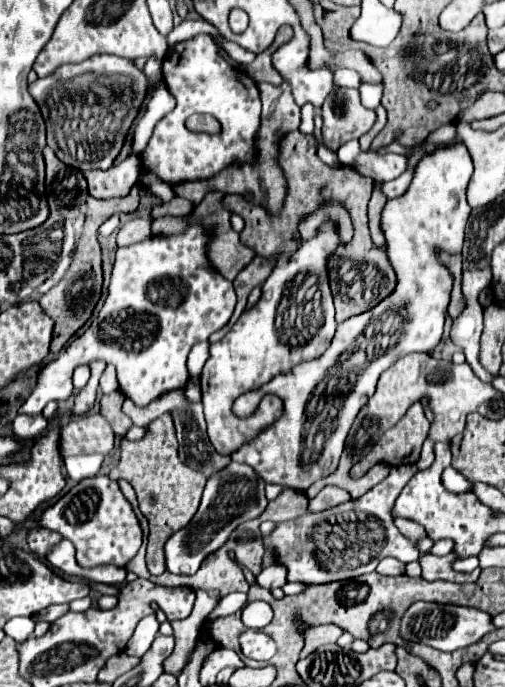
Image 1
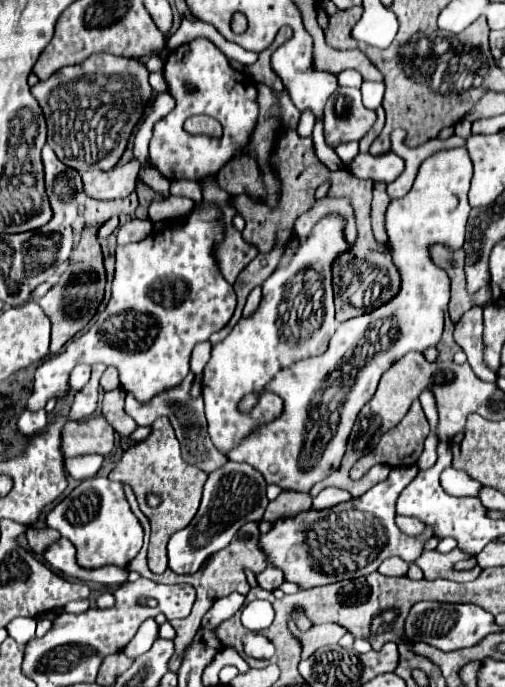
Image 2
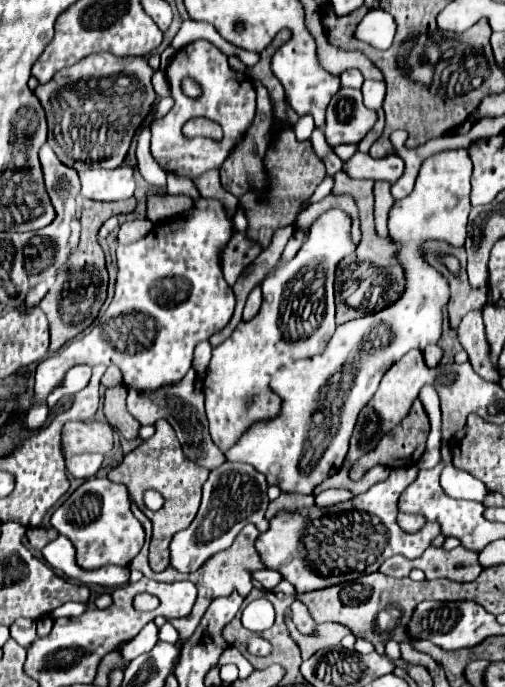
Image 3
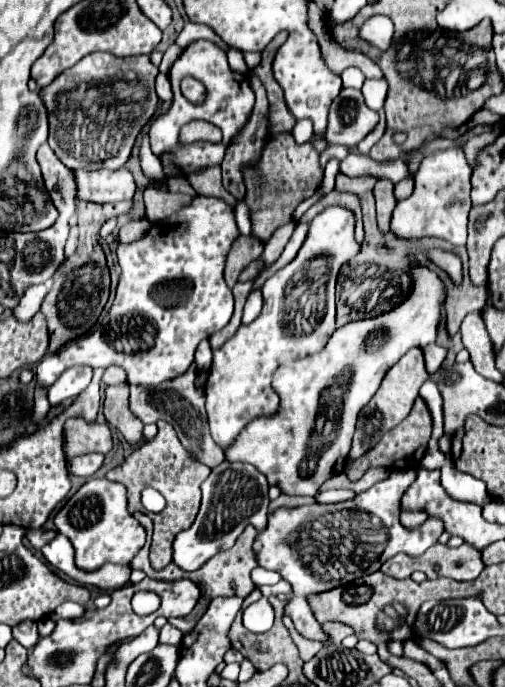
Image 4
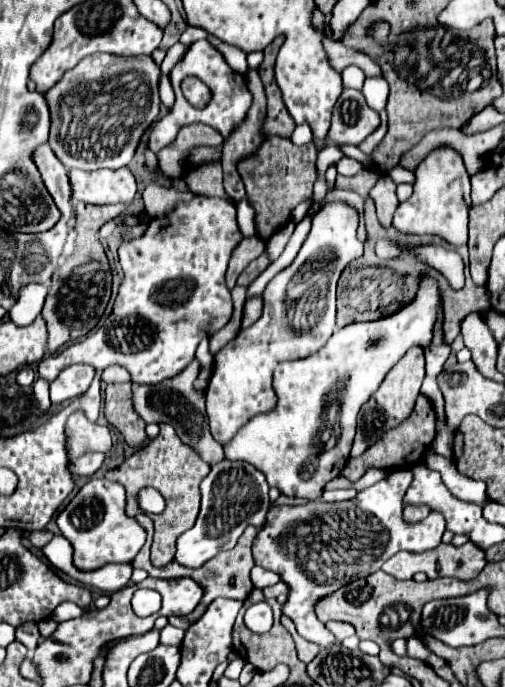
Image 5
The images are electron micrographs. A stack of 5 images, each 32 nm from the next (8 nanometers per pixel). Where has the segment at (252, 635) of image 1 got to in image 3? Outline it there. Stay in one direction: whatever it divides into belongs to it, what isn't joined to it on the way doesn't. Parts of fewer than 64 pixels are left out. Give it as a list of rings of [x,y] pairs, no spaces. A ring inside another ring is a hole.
[[[252,636],[252,638],[248,638],[248,652],[254,656],[270,656],[272,644],[260,636]]]

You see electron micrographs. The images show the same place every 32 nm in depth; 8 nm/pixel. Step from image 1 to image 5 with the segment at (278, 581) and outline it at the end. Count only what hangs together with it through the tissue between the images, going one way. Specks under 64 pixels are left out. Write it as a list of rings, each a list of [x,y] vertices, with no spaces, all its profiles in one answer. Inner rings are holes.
[[[254,566],[254,568],[252,568],[252,584],[254,584],[254,588],[258,588],[258,590],[262,590],[262,588],[266,588],[266,586],[272,586],[272,584],[276,584],[278,580],[280,580],[280,576],[278,576],[276,572],[264,570],[264,568],[260,568],[260,566]]]

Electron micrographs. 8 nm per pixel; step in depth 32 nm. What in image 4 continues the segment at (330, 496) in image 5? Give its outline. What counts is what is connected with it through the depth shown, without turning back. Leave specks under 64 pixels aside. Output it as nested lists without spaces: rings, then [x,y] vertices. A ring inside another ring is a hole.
[[[326,490],[316,496],[316,502],[318,504],[336,504],[336,502],[352,500],[352,498],[354,498],[352,490]]]

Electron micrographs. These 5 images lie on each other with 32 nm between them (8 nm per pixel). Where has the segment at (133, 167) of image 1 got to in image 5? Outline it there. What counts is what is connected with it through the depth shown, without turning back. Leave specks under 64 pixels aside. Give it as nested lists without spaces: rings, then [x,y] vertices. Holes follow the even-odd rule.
[[[128,168],[120,170],[70,170],[68,172],[74,200],[86,204],[116,204],[116,202],[132,202],[136,194],[136,182]]]

